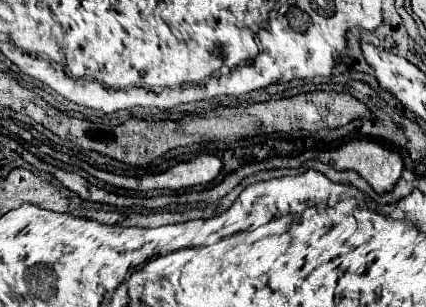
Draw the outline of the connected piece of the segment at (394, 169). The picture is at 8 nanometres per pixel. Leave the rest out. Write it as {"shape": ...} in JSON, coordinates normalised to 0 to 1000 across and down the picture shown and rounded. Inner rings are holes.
{"shape":[[[824,459],[786,492],[786,550],[843,564],[880,629],[899,635],[932,603],[946,518],[885,459]]]}

